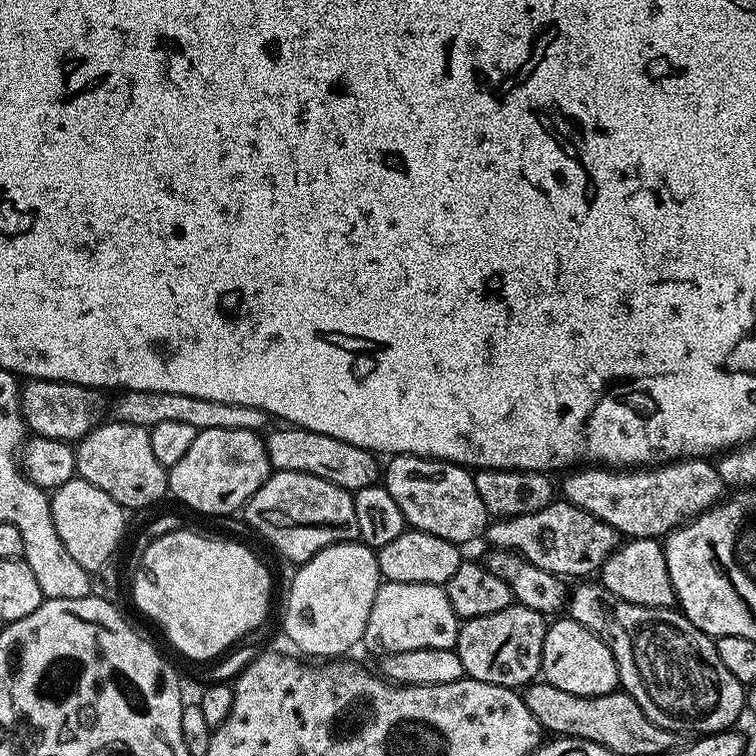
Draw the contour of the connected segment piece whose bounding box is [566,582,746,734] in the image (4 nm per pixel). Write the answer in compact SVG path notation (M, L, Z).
M580 582L576 589L571 589L570 595L566 600L566 612L571 619L577 620L582 626L586 626L586 630L590 630L598 638L602 638L602 642L606 642L606 646L610 646L610 650L614 654L614 662L618 666L618 674L620 675L619 687L628 695L634 698L634 702L638 702L638 706L642 706L642 710L646 714L646 718L650 718L650 722L654 722L658 726L662 726L671 732L679 732L687 734L692 732L703 734L706 732L723 732L731 729L732 724L743 713L746 708L746 688L738 682L738 678L734 678L734 674L730 674L730 670L726 670L726 666L722 666L722 658L718 658L718 650L716 649L715 639L707 636L702 630L698 630L698 626L694 626L687 620L684 613L675 607L670 608L651 608L650 606L638 606L626 602L622 598L618 598L614 594L610 594L610 590L606 590L604 585L599 582Z

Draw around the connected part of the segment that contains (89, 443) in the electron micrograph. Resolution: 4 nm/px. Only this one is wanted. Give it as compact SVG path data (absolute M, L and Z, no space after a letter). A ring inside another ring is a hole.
M105 422L92 429L74 448L76 470L79 479L106 490L114 502L126 510L148 508L155 500L169 495L168 473L154 458L154 449L150 447L150 431L142 426Z

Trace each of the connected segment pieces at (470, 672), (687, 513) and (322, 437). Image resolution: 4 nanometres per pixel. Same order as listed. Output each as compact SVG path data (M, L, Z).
M515 602L506 610L498 610L498 614L482 614L473 620L463 621L460 626L460 633L456 635L455 650L458 658L462 658L465 677L494 686L502 686L503 688L523 689L541 675L540 663L542 662L545 631L545 613L535 612L527 608L525 604Z
M681 458L671 462L660 462L655 466L632 466L627 470L618 470L618 478L622 478L622 510L612 510L614 518L609 526L616 529L624 538L637 540L651 540L663 538L674 528L689 521L698 513L712 507L717 499L723 497L726 492L724 479L718 474L715 463L704 458Z
M280 426L277 432L266 436L264 449L275 471L309 472L326 482L334 482L334 486L339 488L365 488L378 476L377 457L373 453L358 446L350 446L350 442L342 442L338 438L330 438L326 434L318 434L305 428Z

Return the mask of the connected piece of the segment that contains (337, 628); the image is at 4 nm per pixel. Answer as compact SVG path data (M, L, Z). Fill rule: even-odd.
M363 542L331 544L328 548L323 548L318 554L314 554L305 564L299 565L295 571L296 577L293 578L292 585L288 588L288 605L284 608L284 632L292 639L293 646L301 648L308 656L340 656L343 652L350 651L355 644L359 645L364 639L366 618L370 618L370 606L374 606L374 594L378 594L382 583L380 567L376 561L376 552Z

